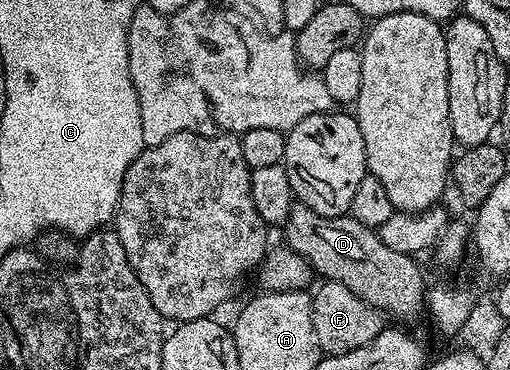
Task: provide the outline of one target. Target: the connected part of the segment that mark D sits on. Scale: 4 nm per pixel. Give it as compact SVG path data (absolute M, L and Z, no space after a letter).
M294 204L283 233L289 249L304 256L322 279L351 288L355 296L380 310L382 315L389 317L390 314L409 322L426 313L427 285L417 267L418 259L411 254L395 252L395 248L387 248L374 227L359 224L359 220L348 216L319 216L319 212L311 208Z

